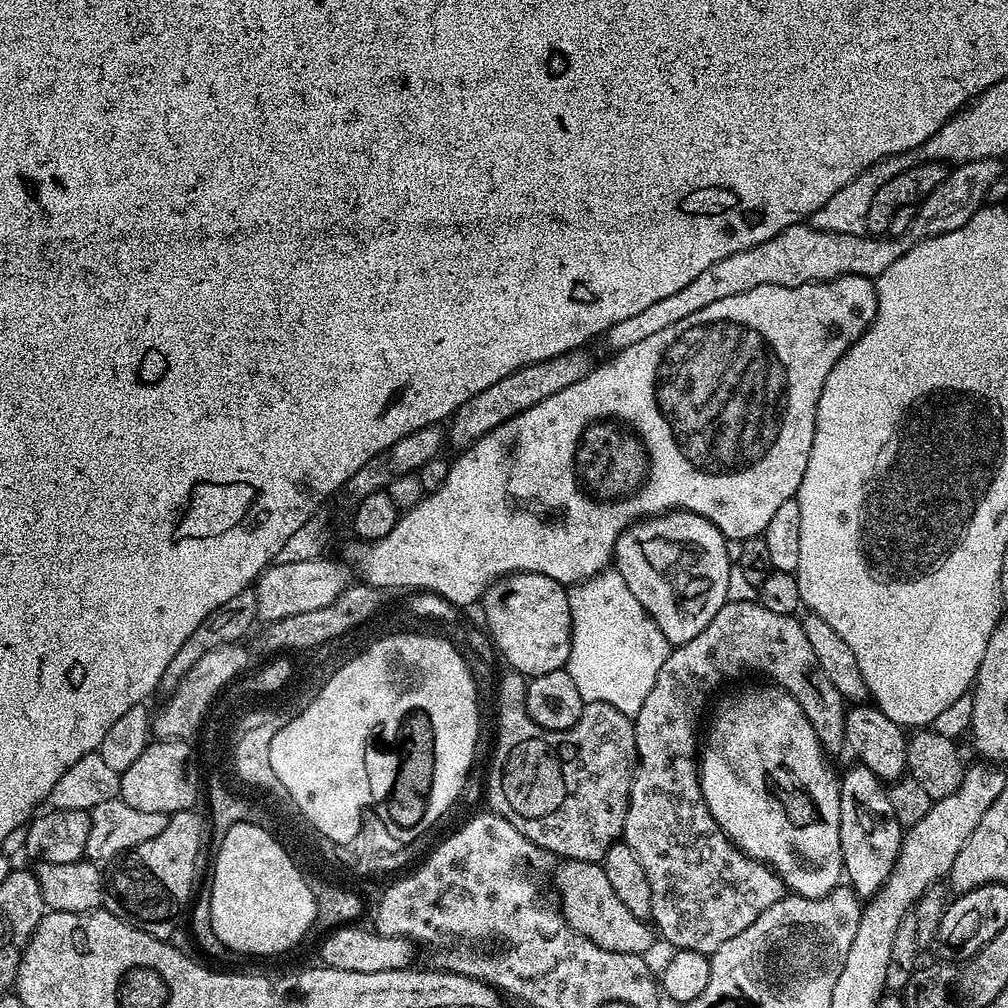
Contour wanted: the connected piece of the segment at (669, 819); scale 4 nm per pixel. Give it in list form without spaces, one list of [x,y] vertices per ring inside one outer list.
[[[746,598],[742,602],[734,602],[728,600],[722,606],[722,610],[718,610],[714,614],[714,618],[710,618],[710,622],[706,622],[706,630],[702,630],[695,638],[690,638],[690,642],[675,645],[669,651],[666,662],[662,662],[662,670],[658,670],[658,678],[654,678],[654,686],[650,686],[650,694],[646,694],[646,702],[642,702],[642,710],[638,710],[638,714],[634,717],[634,727],[636,730],[636,763],[632,774],[632,785],[630,786],[630,798],[628,799],[628,809],[626,810],[626,818],[624,819],[623,843],[630,846],[630,850],[634,850],[634,858],[638,858],[638,862],[642,862],[642,870],[646,874],[646,882],[650,886],[650,906],[652,914],[651,923],[654,925],[655,931],[668,944],[673,944],[673,949],[685,952],[686,950],[694,950],[695,952],[703,952],[711,954],[718,950],[718,946],[722,946],[722,942],[730,942],[730,938],[735,938],[737,934],[742,934],[742,930],[746,930],[746,926],[750,926],[750,922],[754,922],[758,918],[758,914],[762,914],[762,910],[770,910],[770,906],[774,906],[774,902],[783,900],[786,895],[786,889],[780,877],[768,867],[767,864],[761,864],[758,860],[752,860],[749,856],[745,856],[735,844],[729,840],[728,835],[724,833],[718,826],[718,822],[714,822],[714,818],[710,814],[700,790],[700,769],[698,767],[698,732],[696,736],[696,727],[700,724],[700,715],[704,712],[704,703],[708,700],[708,695],[715,688],[723,686],[727,680],[736,680],[739,676],[744,676],[747,672],[753,672],[756,676],[765,676],[765,681],[771,682],[775,687],[781,688],[783,692],[789,692],[790,695],[802,706],[802,710],[806,714],[806,718],[810,718],[810,726],[814,726],[814,734],[818,736],[818,742],[823,746],[825,753],[833,754],[844,744],[844,713],[846,711],[846,701],[844,697],[838,694],[838,690],[834,690],[834,682],[830,682],[830,678],[826,678],[826,674],[822,674],[822,670],[818,666],[818,658],[814,658],[814,649],[810,646],[810,642],[806,639],[806,632],[802,630],[800,620],[795,615],[787,616],[786,614],[774,614],[773,611],[766,610],[765,606],[757,603],[755,599]]]

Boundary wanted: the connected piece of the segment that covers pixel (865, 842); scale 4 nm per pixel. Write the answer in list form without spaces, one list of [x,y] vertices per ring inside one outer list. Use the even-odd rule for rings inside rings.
[[[856,762],[853,763],[853,768],[848,768],[842,775],[839,777],[840,781],[840,853],[842,854],[842,858],[844,859],[844,870],[843,875],[846,877],[847,883],[850,885],[853,892],[856,893],[857,897],[860,898],[871,898],[875,896],[876,891],[882,887],[882,885],[886,882],[886,878],[890,874],[890,870],[894,866],[894,862],[896,861],[896,857],[898,853],[900,853],[900,842],[902,839],[902,829],[900,827],[900,823],[898,822],[898,818],[894,818],[894,810],[890,806],[890,798],[888,797],[888,788],[882,783],[877,776],[875,776],[872,771],[868,769],[868,767],[862,763]]]

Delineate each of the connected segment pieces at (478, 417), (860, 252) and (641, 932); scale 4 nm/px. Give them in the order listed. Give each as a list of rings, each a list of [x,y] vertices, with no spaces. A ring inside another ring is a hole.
[[[584,350],[567,352],[565,356],[555,356],[506,374],[506,378],[498,378],[494,386],[486,386],[482,394],[474,394],[452,413],[446,428],[447,439],[449,441],[452,439],[456,450],[469,448],[475,440],[482,438],[491,428],[502,426],[502,422],[542,402],[542,398],[550,398],[550,394],[558,394],[558,390],[566,390],[566,386],[574,386],[574,382],[586,378],[586,374],[594,367],[594,360],[591,360],[586,353],[587,351]]]
[[[999,159],[965,160],[951,169],[939,186],[929,196],[921,199],[916,208],[916,217],[910,230],[904,236],[877,238],[872,234],[834,234],[819,232],[807,223],[795,224],[779,232],[774,238],[754,246],[750,250],[742,250],[738,254],[730,254],[730,258],[722,258],[722,262],[714,262],[707,270],[702,270],[688,286],[682,286],[675,294],[669,294],[646,310],[633,314],[623,322],[614,322],[606,334],[606,341],[612,350],[621,350],[634,346],[634,342],[643,342],[650,334],[658,334],[658,330],[666,330],[666,326],[674,326],[674,322],[682,322],[682,318],[690,318],[697,310],[710,306],[722,298],[731,298],[733,294],[742,294],[746,290],[754,290],[754,286],[802,286],[827,282],[839,276],[858,276],[875,278],[881,276],[886,266],[894,266],[906,250],[913,248],[921,240],[931,236],[941,236],[950,230],[958,230],[970,222],[970,218],[979,208],[985,207],[988,191],[998,181],[1002,171]]]
[[[577,860],[559,864],[561,865],[554,876],[554,884],[560,898],[558,908],[570,927],[595,945],[612,953],[647,955],[654,938],[656,939],[655,931],[649,923],[636,918],[632,911],[627,910],[626,904],[619,901],[618,894],[611,889],[610,882],[607,881],[603,865]]]

